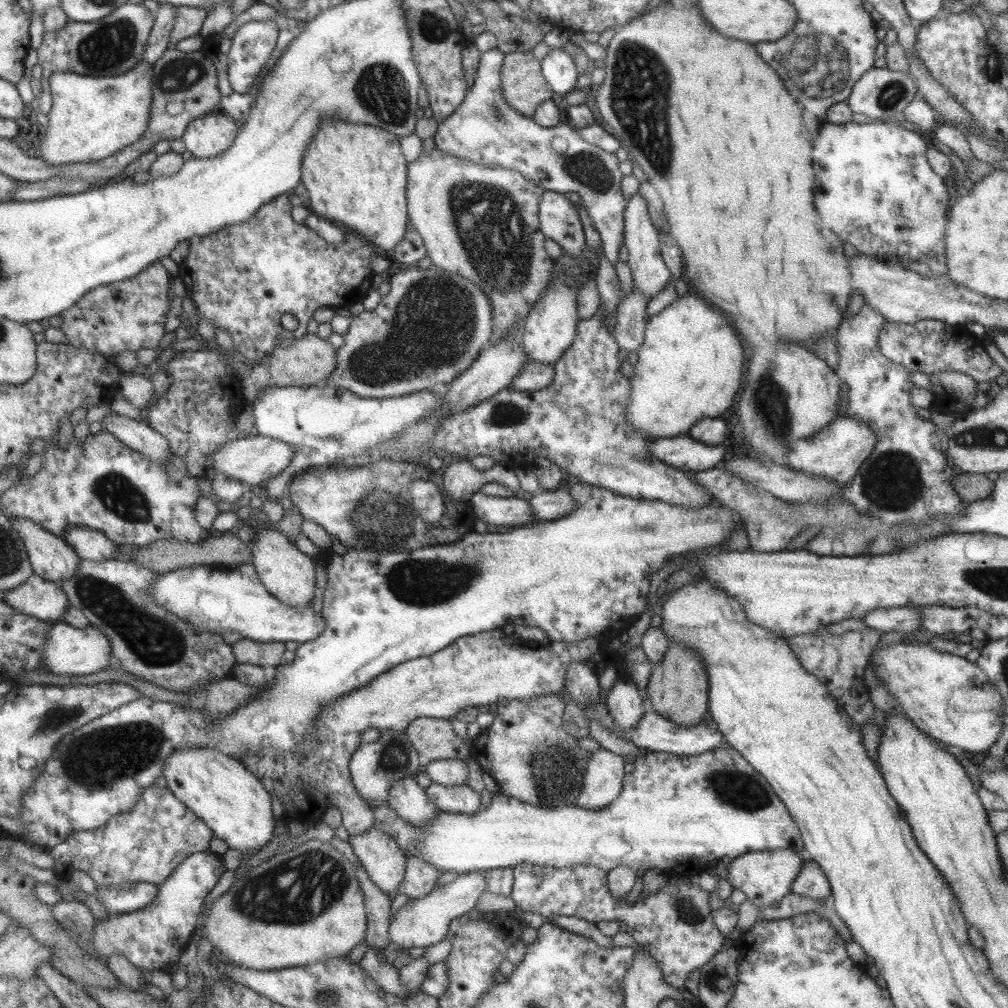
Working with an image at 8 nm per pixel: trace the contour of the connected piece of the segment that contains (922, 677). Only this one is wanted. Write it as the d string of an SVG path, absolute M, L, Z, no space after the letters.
M928 643L879 646L872 658L876 675L896 698L896 706L926 735L971 753L984 752L996 744L1005 726L1003 696L976 663L940 652Z

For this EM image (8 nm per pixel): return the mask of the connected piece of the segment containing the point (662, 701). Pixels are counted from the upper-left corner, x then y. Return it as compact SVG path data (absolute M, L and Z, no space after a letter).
M671 642L665 657L659 664L653 666L646 692L647 698L649 698L648 709L664 716L676 725L696 726L696 724L704 722L704 715L708 712L708 702L710 702L708 675L701 658L691 648L687 648L679 642Z

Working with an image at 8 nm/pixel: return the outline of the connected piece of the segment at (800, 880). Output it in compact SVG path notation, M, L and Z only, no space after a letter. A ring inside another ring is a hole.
M804 856L800 872L790 885L792 893L813 899L826 899L831 896L831 884L817 862Z

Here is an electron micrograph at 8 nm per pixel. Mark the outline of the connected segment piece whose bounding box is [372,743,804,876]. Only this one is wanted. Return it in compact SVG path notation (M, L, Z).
M722 744L714 750L702 752L698 755L680 756L678 754L670 754L664 752L646 752L640 755L634 762L634 772L626 774L623 781L623 789L620 796L610 803L610 806L600 810L586 810L576 805L566 805L564 807L540 807L522 802L519 798L512 798L504 794L494 794L490 805L486 809L480 809L476 814L452 814L451 812L440 811L432 820L425 822L424 826L412 826L403 818L400 818L393 808L389 805L372 806L373 816L375 818L374 827L382 829L390 838L396 840L396 844L400 846L400 850L404 850L406 856L417 856L422 861L428 861L434 868L445 872L471 873L476 871L486 871L492 869L500 869L506 867L515 867L517 864L526 863L529 865L546 865L556 868L571 867L574 865L594 865L608 872L611 868L618 865L628 865L637 872L637 876L642 876L649 869L658 867L666 873L675 873L678 875L692 875L703 870L708 863L714 862L715 859L725 862L743 856L744 854L770 851L777 849L792 850L804 852L804 842L802 841L801 830L798 828L794 817L788 812L786 805L778 798L774 789L770 787L766 779L754 770L749 762L740 755L732 746Z

